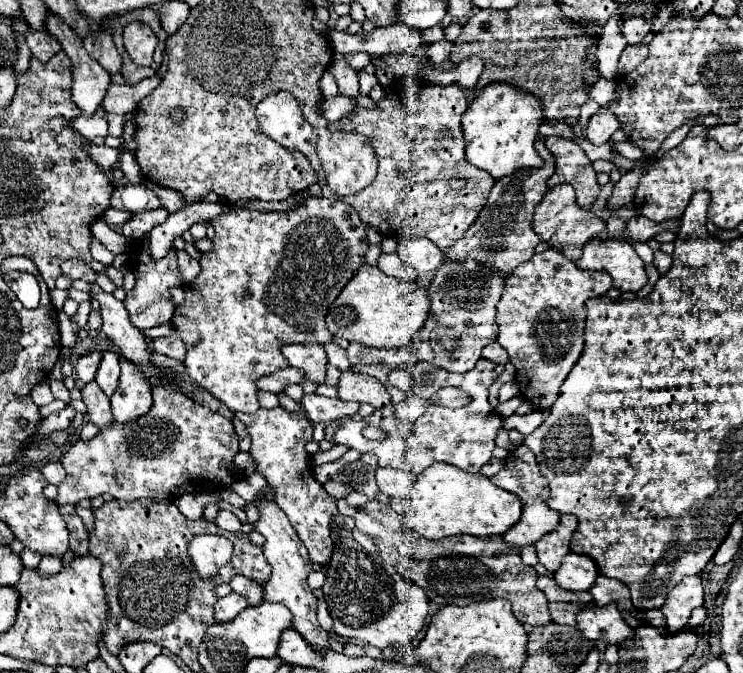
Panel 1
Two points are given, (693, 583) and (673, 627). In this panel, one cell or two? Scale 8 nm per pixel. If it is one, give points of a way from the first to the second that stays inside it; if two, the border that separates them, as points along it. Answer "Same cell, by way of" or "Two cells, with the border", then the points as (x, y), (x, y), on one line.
Same cell, by way of (674, 621)

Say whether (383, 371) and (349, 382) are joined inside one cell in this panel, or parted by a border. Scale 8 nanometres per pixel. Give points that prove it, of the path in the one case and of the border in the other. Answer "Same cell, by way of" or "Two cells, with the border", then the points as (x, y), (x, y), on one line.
Two cells, with the border (351, 369), (352, 372), (372, 376), (373, 378), (379, 380), (379, 382), (381, 382), (383, 386), (386, 386)

